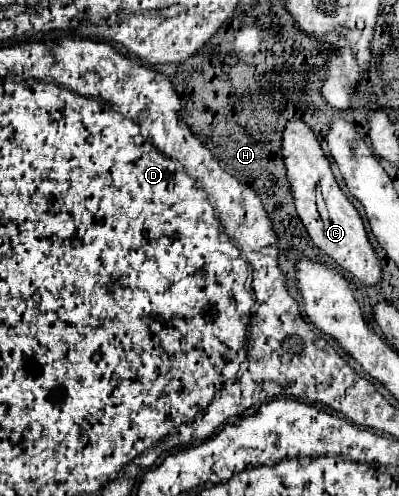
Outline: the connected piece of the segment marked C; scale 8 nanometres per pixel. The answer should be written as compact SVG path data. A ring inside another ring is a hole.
M290 120L282 132L282 158L286 166L286 180L294 198L296 212L310 234L312 242L330 258L336 260L344 270L360 278L364 284L376 284L382 280L380 260L370 246L364 222L356 212L354 204L340 190L326 154L320 148L320 140L308 124L302 120Z

